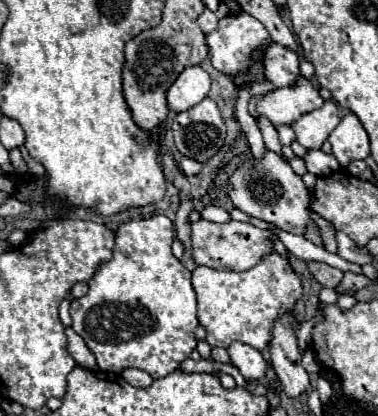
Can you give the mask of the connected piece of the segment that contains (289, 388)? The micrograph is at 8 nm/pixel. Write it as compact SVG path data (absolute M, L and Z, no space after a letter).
M283 314L273 326L273 340L269 344L271 366L289 398L299 398L309 388L309 376L301 366L301 352L297 348L297 328L293 314Z

